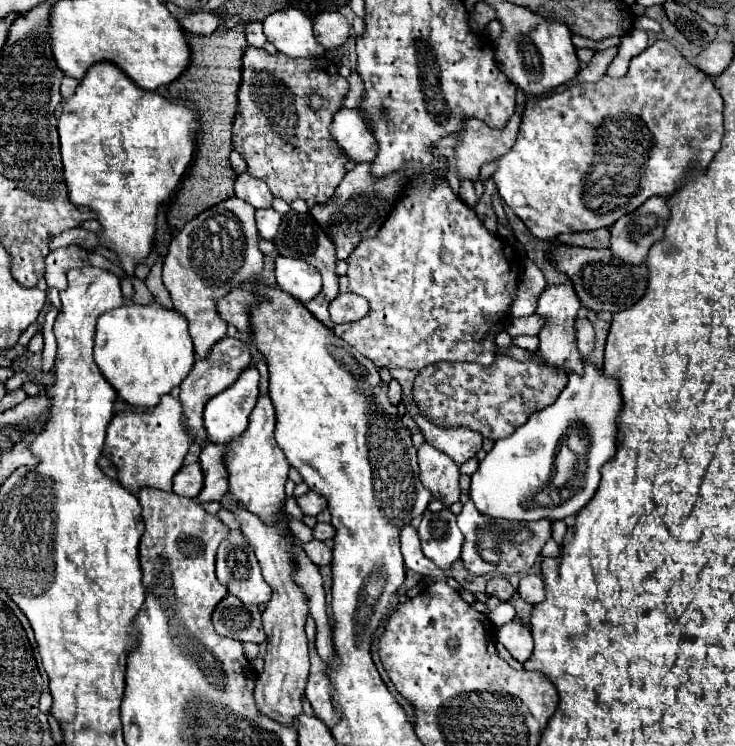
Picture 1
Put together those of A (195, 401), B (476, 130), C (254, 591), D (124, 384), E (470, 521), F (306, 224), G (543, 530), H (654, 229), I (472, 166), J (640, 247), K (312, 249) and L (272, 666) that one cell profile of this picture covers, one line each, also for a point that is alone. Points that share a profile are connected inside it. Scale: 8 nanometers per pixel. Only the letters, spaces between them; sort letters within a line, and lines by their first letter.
A
B I
C
D
E G
F K
H J
L

